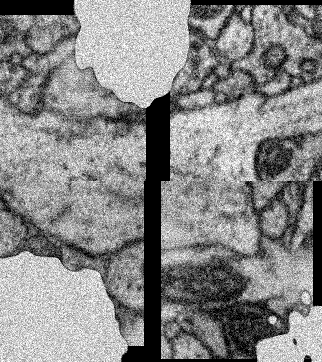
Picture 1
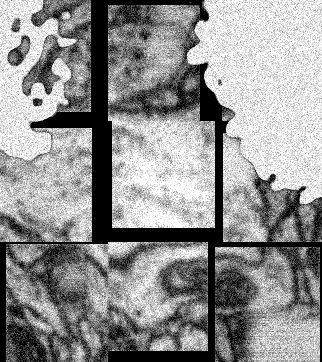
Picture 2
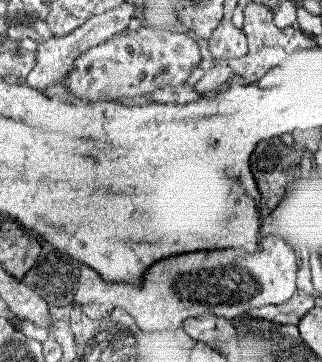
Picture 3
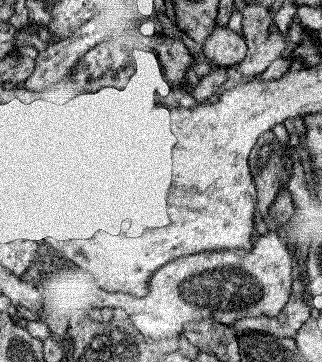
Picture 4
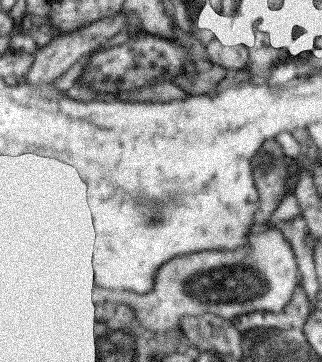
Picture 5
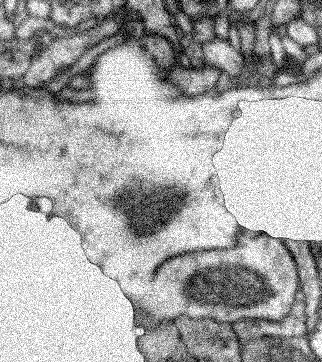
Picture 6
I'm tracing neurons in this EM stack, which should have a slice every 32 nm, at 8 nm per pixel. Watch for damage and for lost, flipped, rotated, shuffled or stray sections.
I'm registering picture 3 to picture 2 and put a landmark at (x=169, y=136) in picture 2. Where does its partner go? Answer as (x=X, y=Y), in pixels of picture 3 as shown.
(x=168, y=145)

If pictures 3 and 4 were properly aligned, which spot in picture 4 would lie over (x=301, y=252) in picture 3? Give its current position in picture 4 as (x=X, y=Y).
(x=297, y=255)

